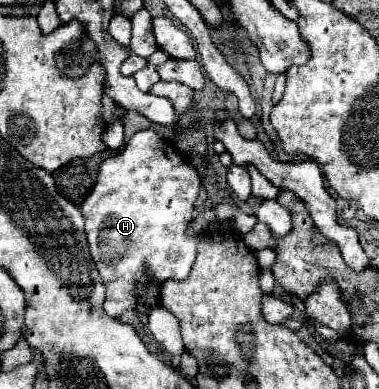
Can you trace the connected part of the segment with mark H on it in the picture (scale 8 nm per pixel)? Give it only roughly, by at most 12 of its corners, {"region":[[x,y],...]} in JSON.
{"region":[[153,129],[101,163],[79,209],[107,289],[189,275],[201,179]]}

